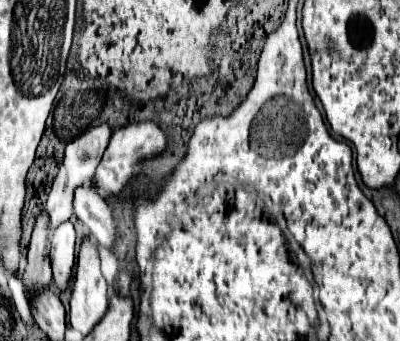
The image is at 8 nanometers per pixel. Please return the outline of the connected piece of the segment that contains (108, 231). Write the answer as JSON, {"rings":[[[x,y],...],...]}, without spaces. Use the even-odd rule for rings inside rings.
{"rings":[[[77,187],[73,195],[73,211],[87,227],[91,237],[103,247],[111,249],[115,241],[115,223],[105,199],[93,187]]]}

